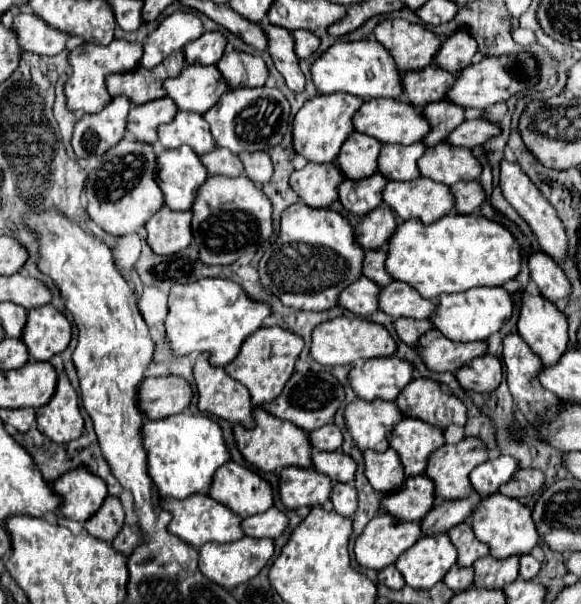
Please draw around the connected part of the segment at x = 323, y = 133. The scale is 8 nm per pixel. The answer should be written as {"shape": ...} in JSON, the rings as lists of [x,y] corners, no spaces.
{"shape":[[[318,94],[308,100],[292,120],[294,152],[304,156],[308,162],[334,162],[344,140],[354,132],[352,116],[362,102],[362,98],[350,94]]]}

